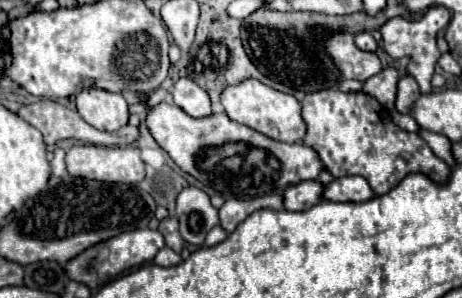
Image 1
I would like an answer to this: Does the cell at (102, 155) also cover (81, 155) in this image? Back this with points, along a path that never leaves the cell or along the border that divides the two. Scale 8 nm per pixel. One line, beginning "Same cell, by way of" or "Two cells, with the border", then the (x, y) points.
Same cell, by way of (91, 153)

